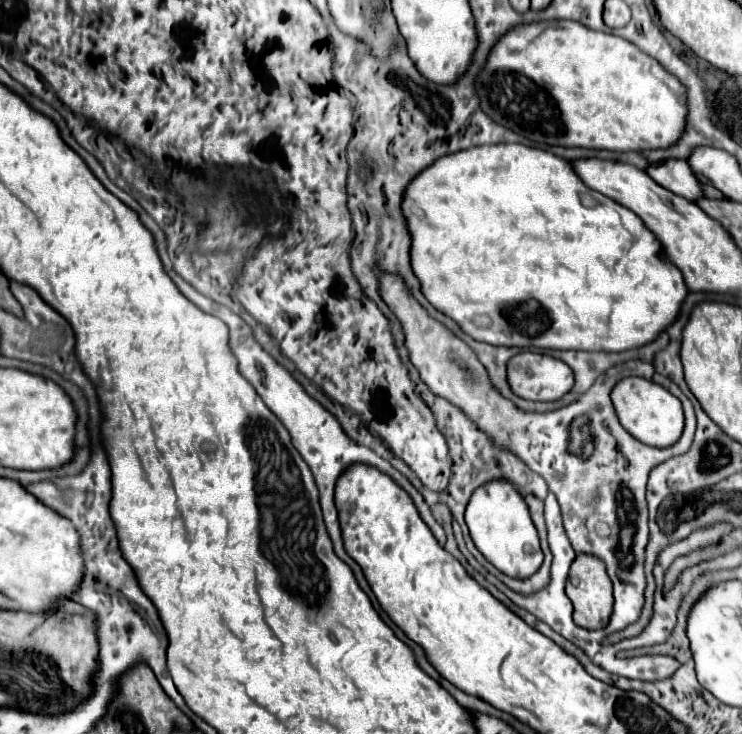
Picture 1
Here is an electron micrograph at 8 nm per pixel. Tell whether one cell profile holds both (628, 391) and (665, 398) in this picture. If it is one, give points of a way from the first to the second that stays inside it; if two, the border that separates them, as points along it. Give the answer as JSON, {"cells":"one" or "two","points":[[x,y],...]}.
{"cells":"one","points":[[638,403],[655,396]]}

